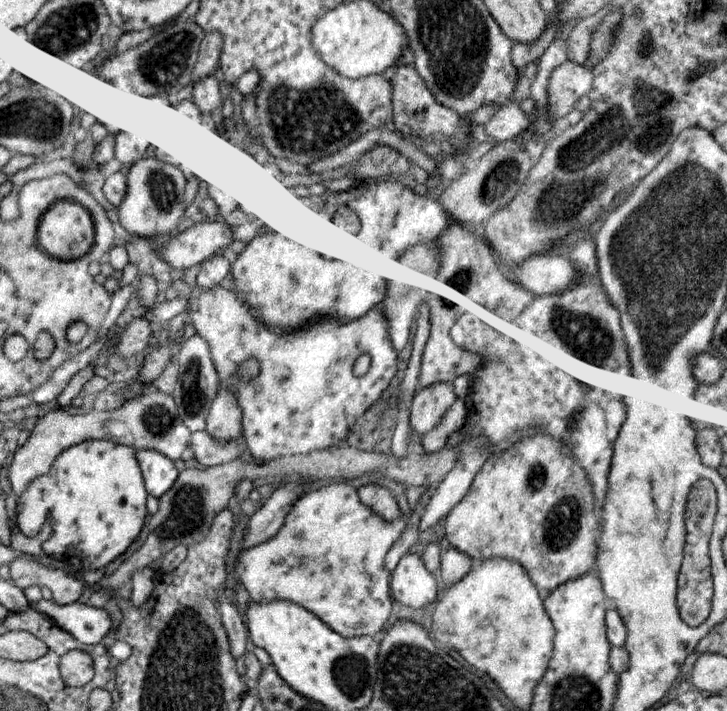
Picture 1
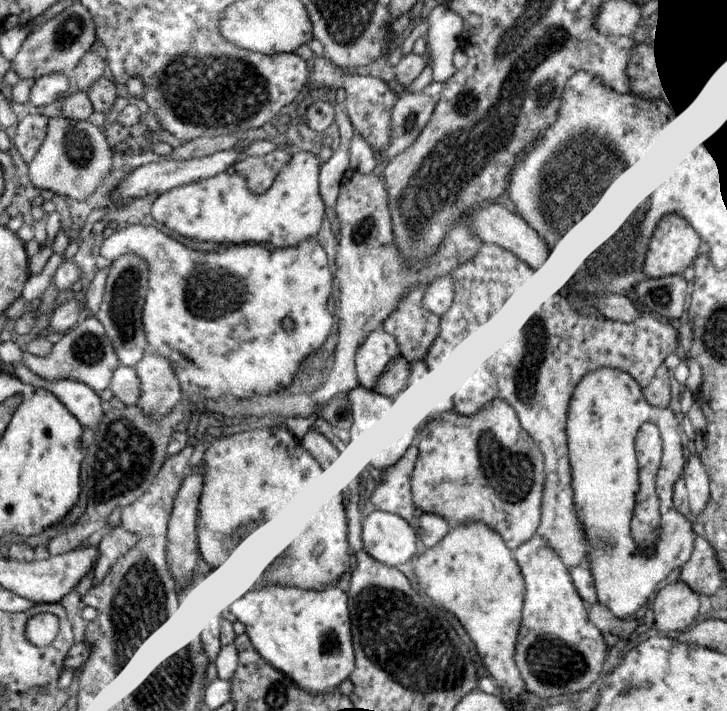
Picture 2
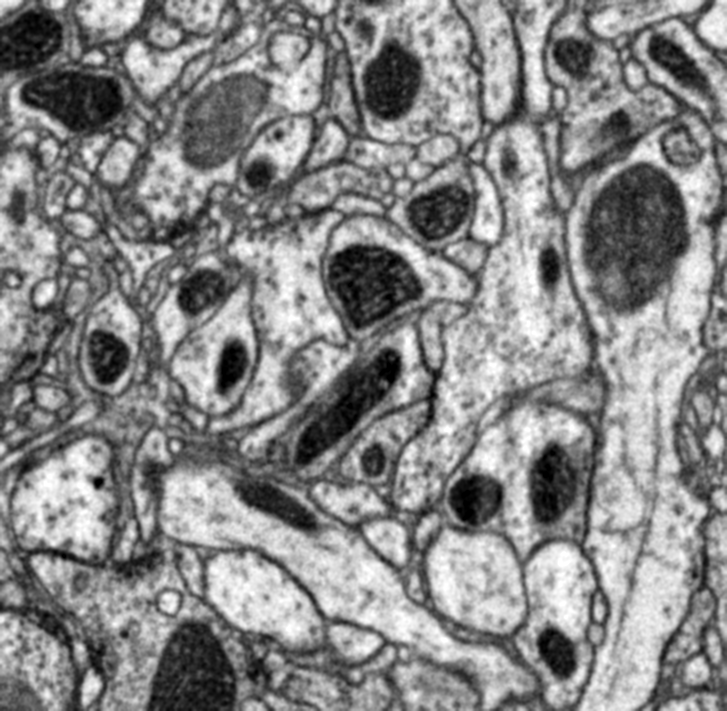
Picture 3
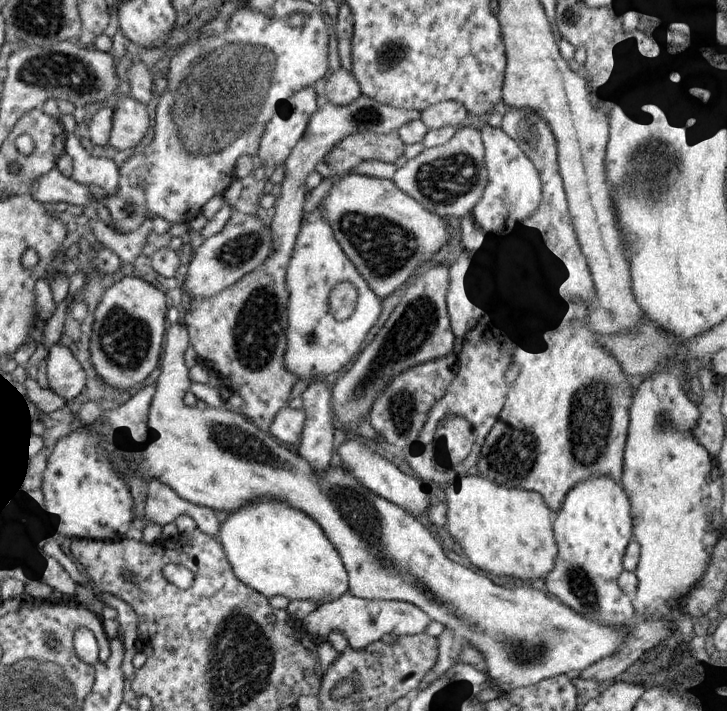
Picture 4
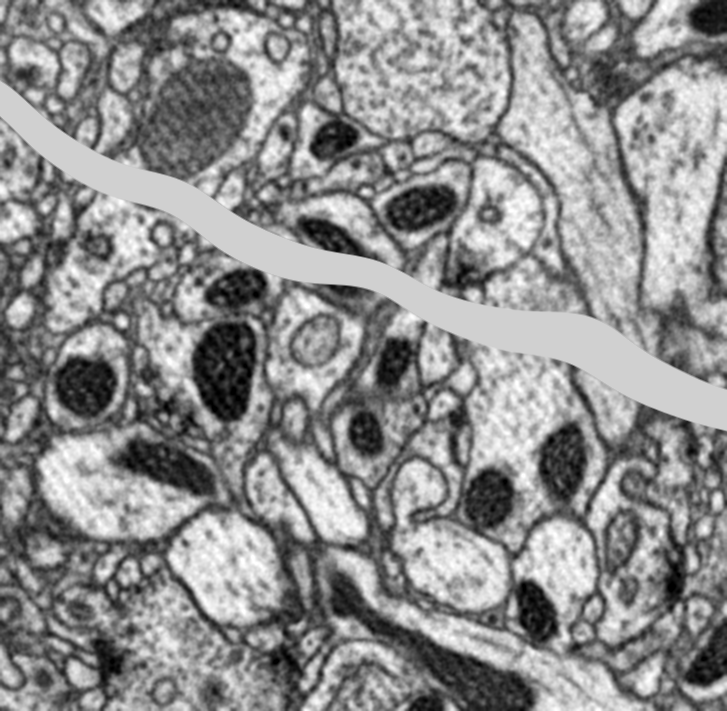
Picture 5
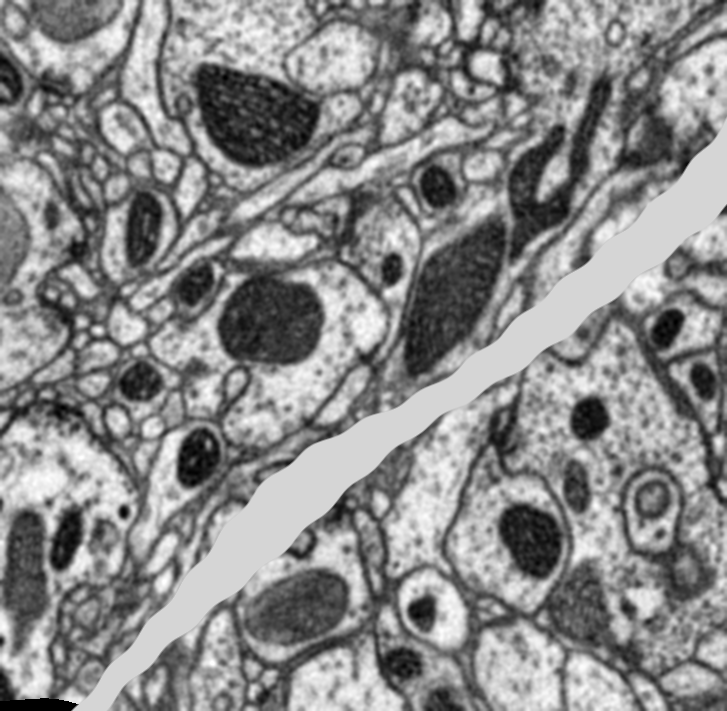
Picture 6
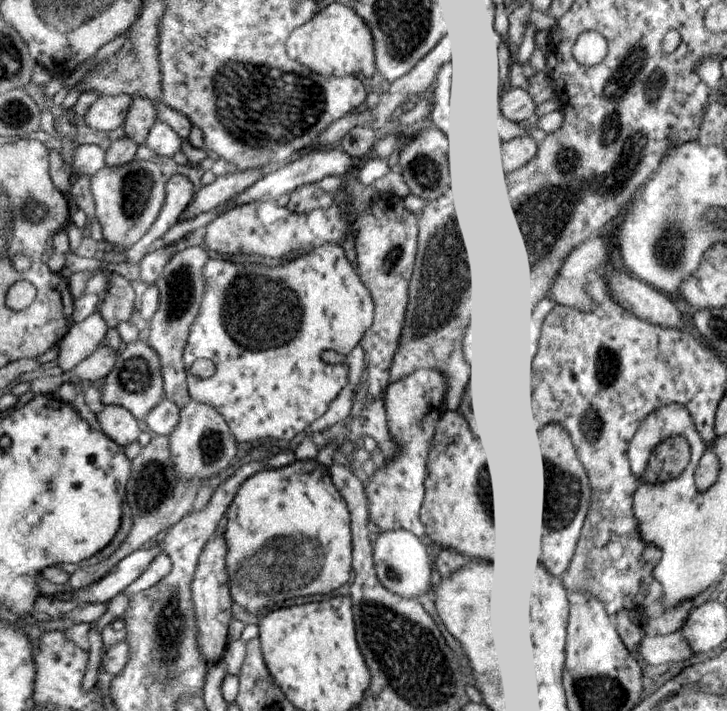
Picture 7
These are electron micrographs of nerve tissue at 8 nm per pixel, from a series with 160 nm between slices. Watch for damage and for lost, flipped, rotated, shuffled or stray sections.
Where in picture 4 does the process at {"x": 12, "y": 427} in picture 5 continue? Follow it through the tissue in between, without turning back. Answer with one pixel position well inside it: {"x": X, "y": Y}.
{"x": 65, "y": 376}

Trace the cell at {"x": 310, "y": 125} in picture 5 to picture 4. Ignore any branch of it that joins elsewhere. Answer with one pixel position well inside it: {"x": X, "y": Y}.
{"x": 242, "y": 333}

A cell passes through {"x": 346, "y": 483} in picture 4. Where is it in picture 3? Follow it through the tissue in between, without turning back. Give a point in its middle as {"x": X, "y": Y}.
{"x": 208, "y": 504}

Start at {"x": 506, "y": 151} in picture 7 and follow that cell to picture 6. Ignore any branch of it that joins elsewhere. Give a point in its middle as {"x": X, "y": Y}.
{"x": 481, "y": 166}

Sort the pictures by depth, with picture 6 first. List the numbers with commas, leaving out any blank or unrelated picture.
6, 7, 2, 1, 3, 4, 5

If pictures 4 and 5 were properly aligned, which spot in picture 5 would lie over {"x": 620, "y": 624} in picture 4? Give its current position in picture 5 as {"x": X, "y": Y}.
{"x": 577, "y": 682}

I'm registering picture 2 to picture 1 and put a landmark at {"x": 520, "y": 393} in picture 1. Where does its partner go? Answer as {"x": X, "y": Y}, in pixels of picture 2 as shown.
{"x": 449, "y": 333}

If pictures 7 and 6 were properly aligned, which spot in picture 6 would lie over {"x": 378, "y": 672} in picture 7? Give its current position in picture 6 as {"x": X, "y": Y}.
{"x": 403, "y": 706}

